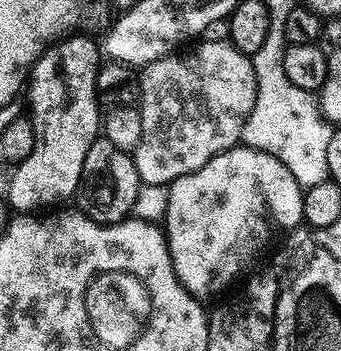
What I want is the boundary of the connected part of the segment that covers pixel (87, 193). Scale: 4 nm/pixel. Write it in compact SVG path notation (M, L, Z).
M100 137L93 141L89 153L85 153L77 192L78 210L95 223L122 223L135 210L140 186L134 158L128 152L117 149L113 141Z

